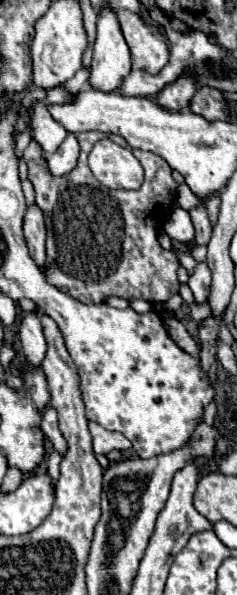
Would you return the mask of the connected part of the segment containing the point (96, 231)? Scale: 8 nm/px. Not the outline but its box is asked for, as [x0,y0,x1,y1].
[24,131,180,305]

